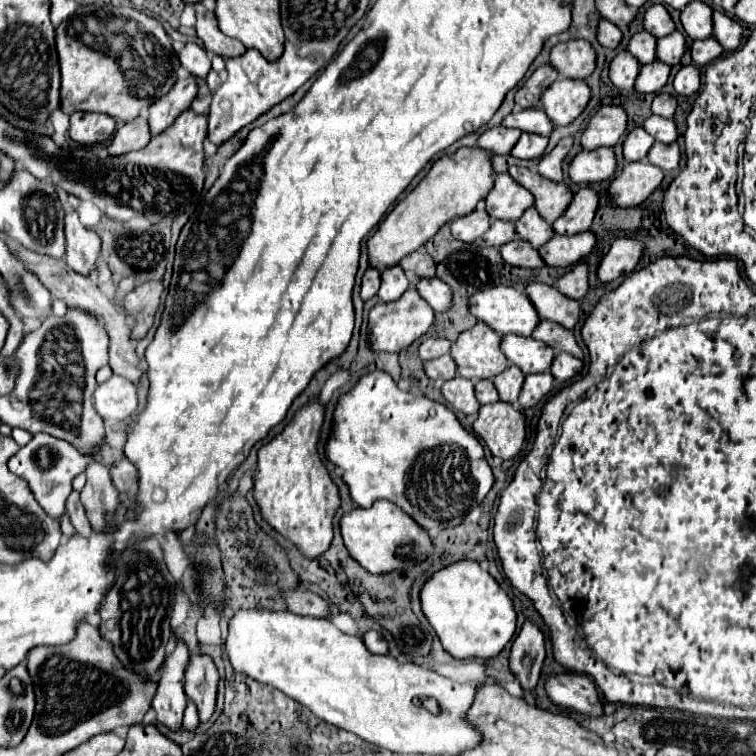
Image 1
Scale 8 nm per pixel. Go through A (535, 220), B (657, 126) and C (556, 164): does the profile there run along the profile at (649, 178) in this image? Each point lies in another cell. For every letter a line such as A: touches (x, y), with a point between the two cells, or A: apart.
A: apart
B: apart
C: apart

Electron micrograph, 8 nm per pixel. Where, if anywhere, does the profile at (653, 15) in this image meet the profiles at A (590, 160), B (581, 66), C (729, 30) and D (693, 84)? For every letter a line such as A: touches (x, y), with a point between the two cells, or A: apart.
A: apart
B: apart
C: apart
D: apart

